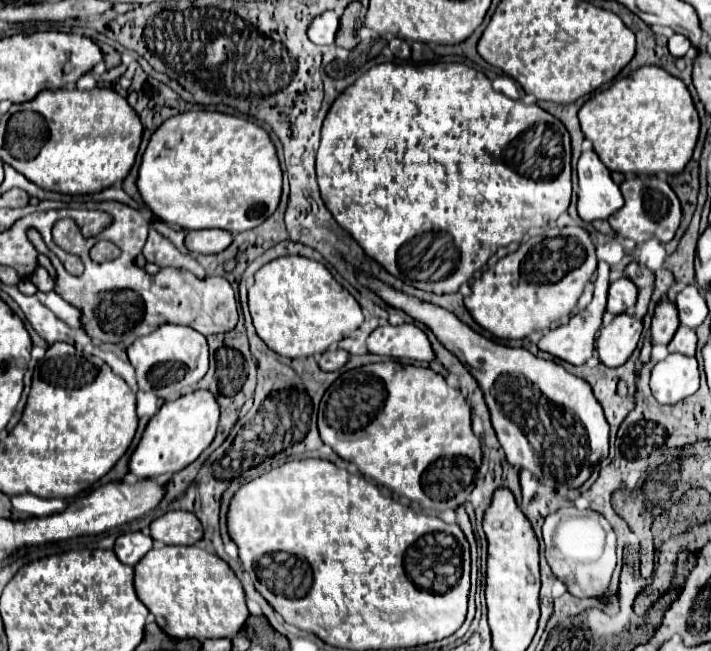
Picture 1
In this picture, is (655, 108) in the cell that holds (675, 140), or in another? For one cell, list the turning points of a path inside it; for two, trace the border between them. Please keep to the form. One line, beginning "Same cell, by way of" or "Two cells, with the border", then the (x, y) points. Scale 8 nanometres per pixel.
Same cell, by way of (666, 117)

